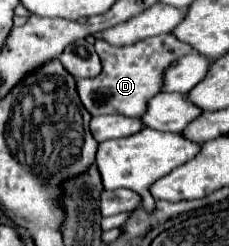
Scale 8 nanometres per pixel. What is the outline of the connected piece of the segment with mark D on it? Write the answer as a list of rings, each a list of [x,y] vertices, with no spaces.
[[[157,35],[157,37],[149,37],[149,39],[139,41],[139,43],[135,43],[135,45],[129,45],[129,47],[113,47],[113,45],[105,43],[105,41],[97,39],[97,41],[95,41],[95,49],[97,49],[97,55],[101,57],[103,71],[101,71],[97,77],[93,77],[93,79],[77,79],[77,93],[79,93],[79,99],[81,99],[81,103],[85,105],[85,109],[87,109],[91,115],[111,115],[111,113],[117,113],[117,115],[125,115],[125,117],[141,117],[141,115],[143,115],[143,111],[145,111],[147,101],[149,101],[153,95],[157,95],[157,93],[159,93],[159,89],[161,89],[161,75],[163,75],[163,69],[165,69],[171,61],[175,61],[175,59],[179,59],[179,57],[183,57],[183,55],[191,53],[191,47],[189,47],[189,45],[185,45],[185,43],[181,43],[181,41],[177,41],[173,35]]]

